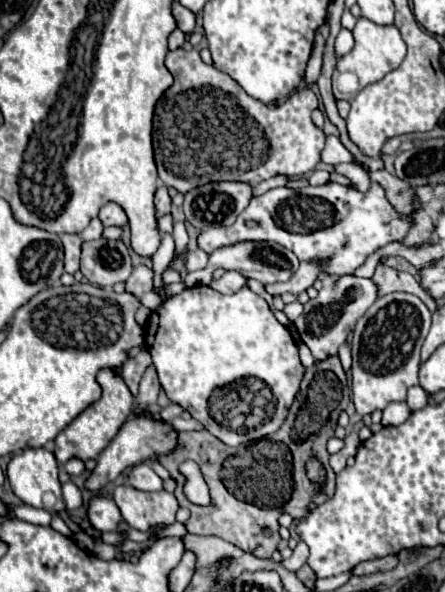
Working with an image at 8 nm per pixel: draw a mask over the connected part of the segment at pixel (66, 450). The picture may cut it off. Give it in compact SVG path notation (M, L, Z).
M104 369L98 373L98 383L102 387L102 397L92 403L90 407L86 407L58 437L56 437L56 449L54 455L58 459L58 463L66 463L72 457L78 457L82 461L88 459L96 459L100 455L100 451L114 439L114 435L118 433L118 429L122 427L122 423L130 417L132 413L132 395L128 391L128 387L124 385L122 377L116 375L114 369Z

